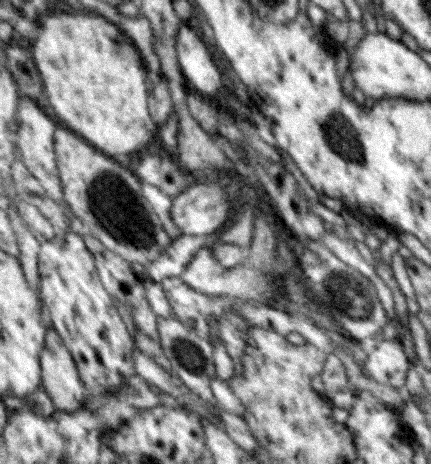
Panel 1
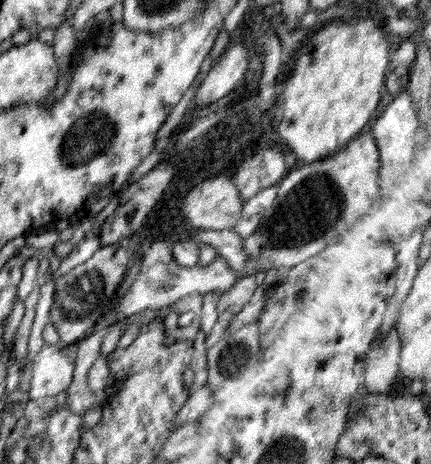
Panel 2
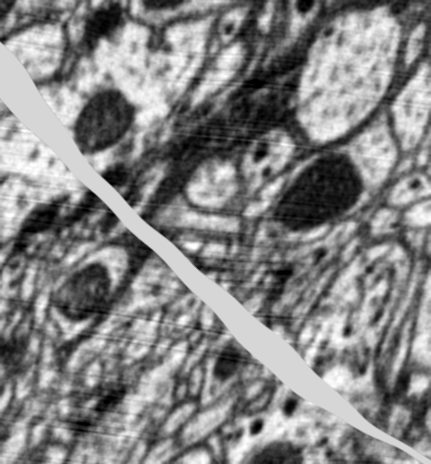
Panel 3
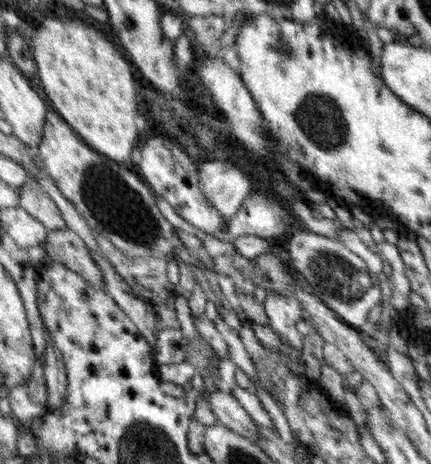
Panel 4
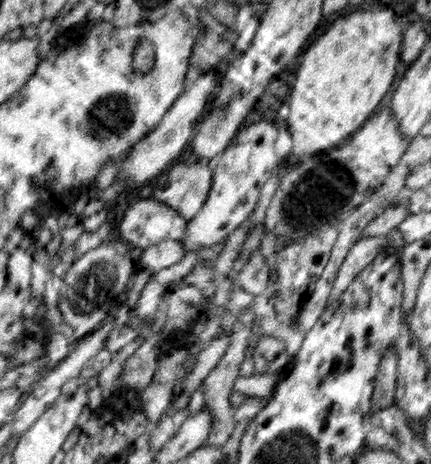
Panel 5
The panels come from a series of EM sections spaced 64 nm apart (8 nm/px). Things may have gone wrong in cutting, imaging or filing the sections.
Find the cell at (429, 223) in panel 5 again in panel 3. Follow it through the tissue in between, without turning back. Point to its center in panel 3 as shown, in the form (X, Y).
(424, 213)

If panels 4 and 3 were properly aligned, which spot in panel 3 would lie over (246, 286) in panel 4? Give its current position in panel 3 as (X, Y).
(179, 296)

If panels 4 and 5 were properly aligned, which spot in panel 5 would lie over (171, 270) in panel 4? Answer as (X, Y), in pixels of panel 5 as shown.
(273, 271)

